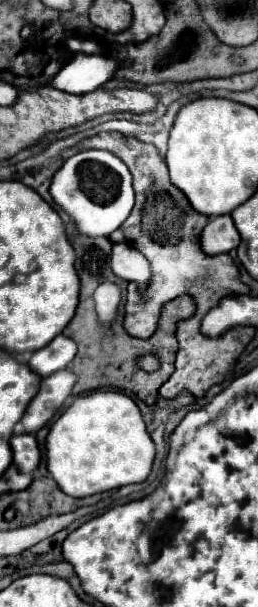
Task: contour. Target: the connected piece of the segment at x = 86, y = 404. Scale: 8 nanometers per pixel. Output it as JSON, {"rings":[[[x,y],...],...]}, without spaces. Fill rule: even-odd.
{"rings":[[[91,391],[89,395],[75,397],[73,405],[53,421],[45,439],[45,455],[47,471],[53,475],[59,489],[76,499],[145,481],[153,465],[155,445],[145,429],[141,411],[131,397],[119,391]]]}

